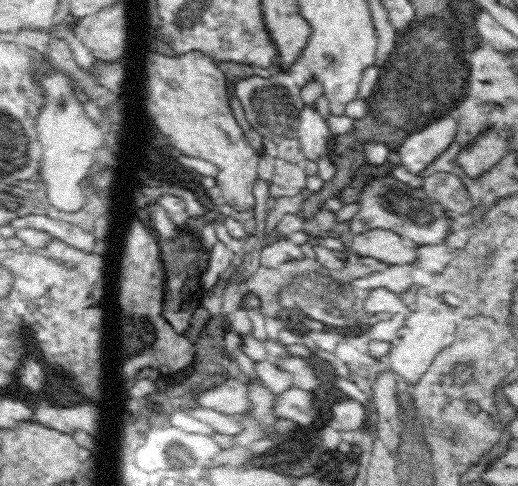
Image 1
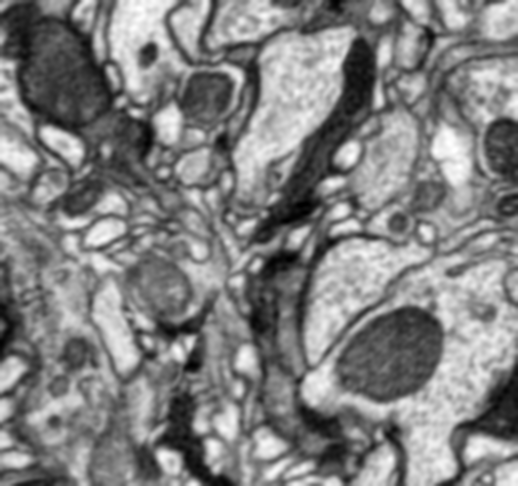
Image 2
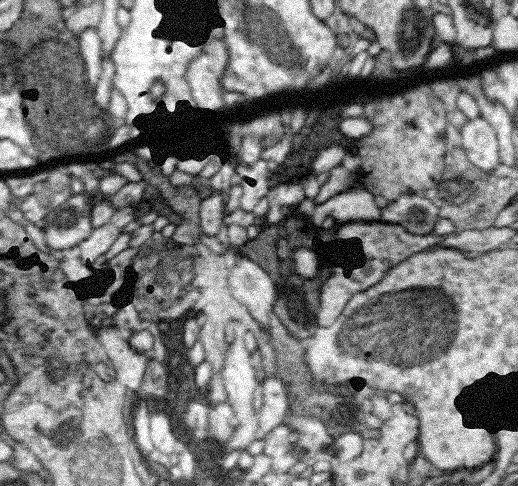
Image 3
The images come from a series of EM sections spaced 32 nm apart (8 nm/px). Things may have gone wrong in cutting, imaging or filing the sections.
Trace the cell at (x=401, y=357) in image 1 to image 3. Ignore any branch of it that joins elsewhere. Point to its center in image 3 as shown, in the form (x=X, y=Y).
(x=128, y=371)

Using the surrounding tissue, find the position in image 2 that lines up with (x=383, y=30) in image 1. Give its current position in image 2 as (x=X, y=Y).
(x=100, y=27)

